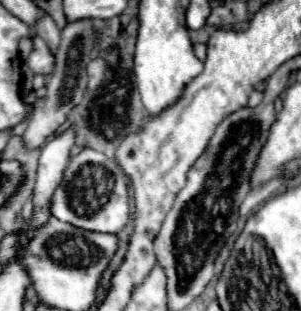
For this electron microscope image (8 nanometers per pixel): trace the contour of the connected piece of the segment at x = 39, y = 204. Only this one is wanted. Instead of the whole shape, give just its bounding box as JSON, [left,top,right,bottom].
[24,131,74,229]

